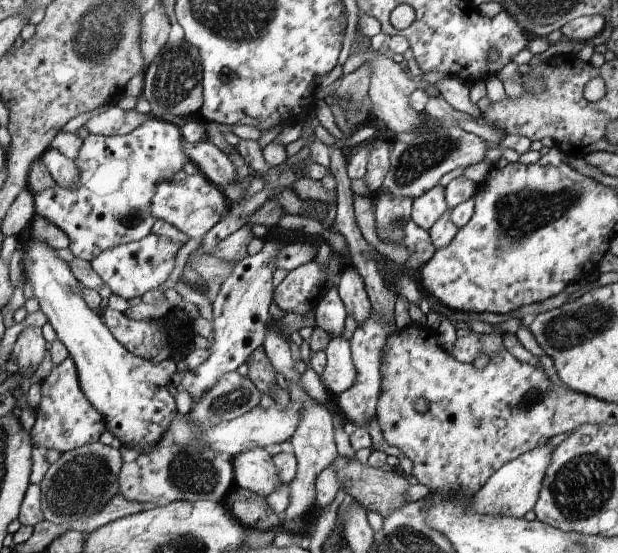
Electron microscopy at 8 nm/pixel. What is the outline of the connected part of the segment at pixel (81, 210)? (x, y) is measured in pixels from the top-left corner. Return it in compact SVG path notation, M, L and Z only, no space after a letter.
M155 117L143 121L141 127L125 135L105 136L91 133L83 140L78 157L73 161L79 171L79 185L75 189L65 189L55 183L53 189L49 187L41 191L35 197L36 215L61 227L61 231L65 231L71 239L70 249L73 255L89 262L112 247L141 241L151 234L151 227L156 222L152 199L157 186L182 174L185 163L191 162L183 151L183 142L183 133L176 124Z

